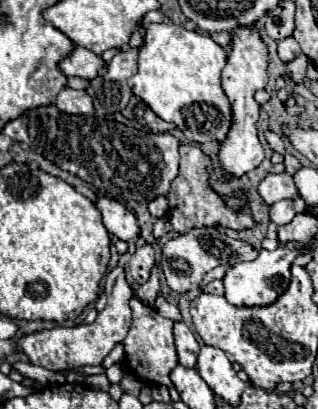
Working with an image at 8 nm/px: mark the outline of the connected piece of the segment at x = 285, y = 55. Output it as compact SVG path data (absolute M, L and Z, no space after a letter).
M285 38L277 46L277 54L279 54L279 58L283 62L291 62L291 60L295 60L301 54L301 48L299 48L299 44L297 44L295 38Z

